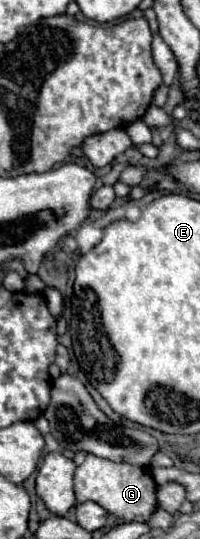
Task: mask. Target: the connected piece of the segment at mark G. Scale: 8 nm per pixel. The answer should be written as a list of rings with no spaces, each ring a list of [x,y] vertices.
[[[86,455],[86,461],[78,465],[74,473],[74,491],[76,491],[78,503],[94,501],[102,505],[110,515],[122,519],[124,523],[130,523],[130,521],[146,523],[152,517],[152,513],[158,509],[156,481],[148,467],[142,469],[138,465],[116,463],[94,455]]]

